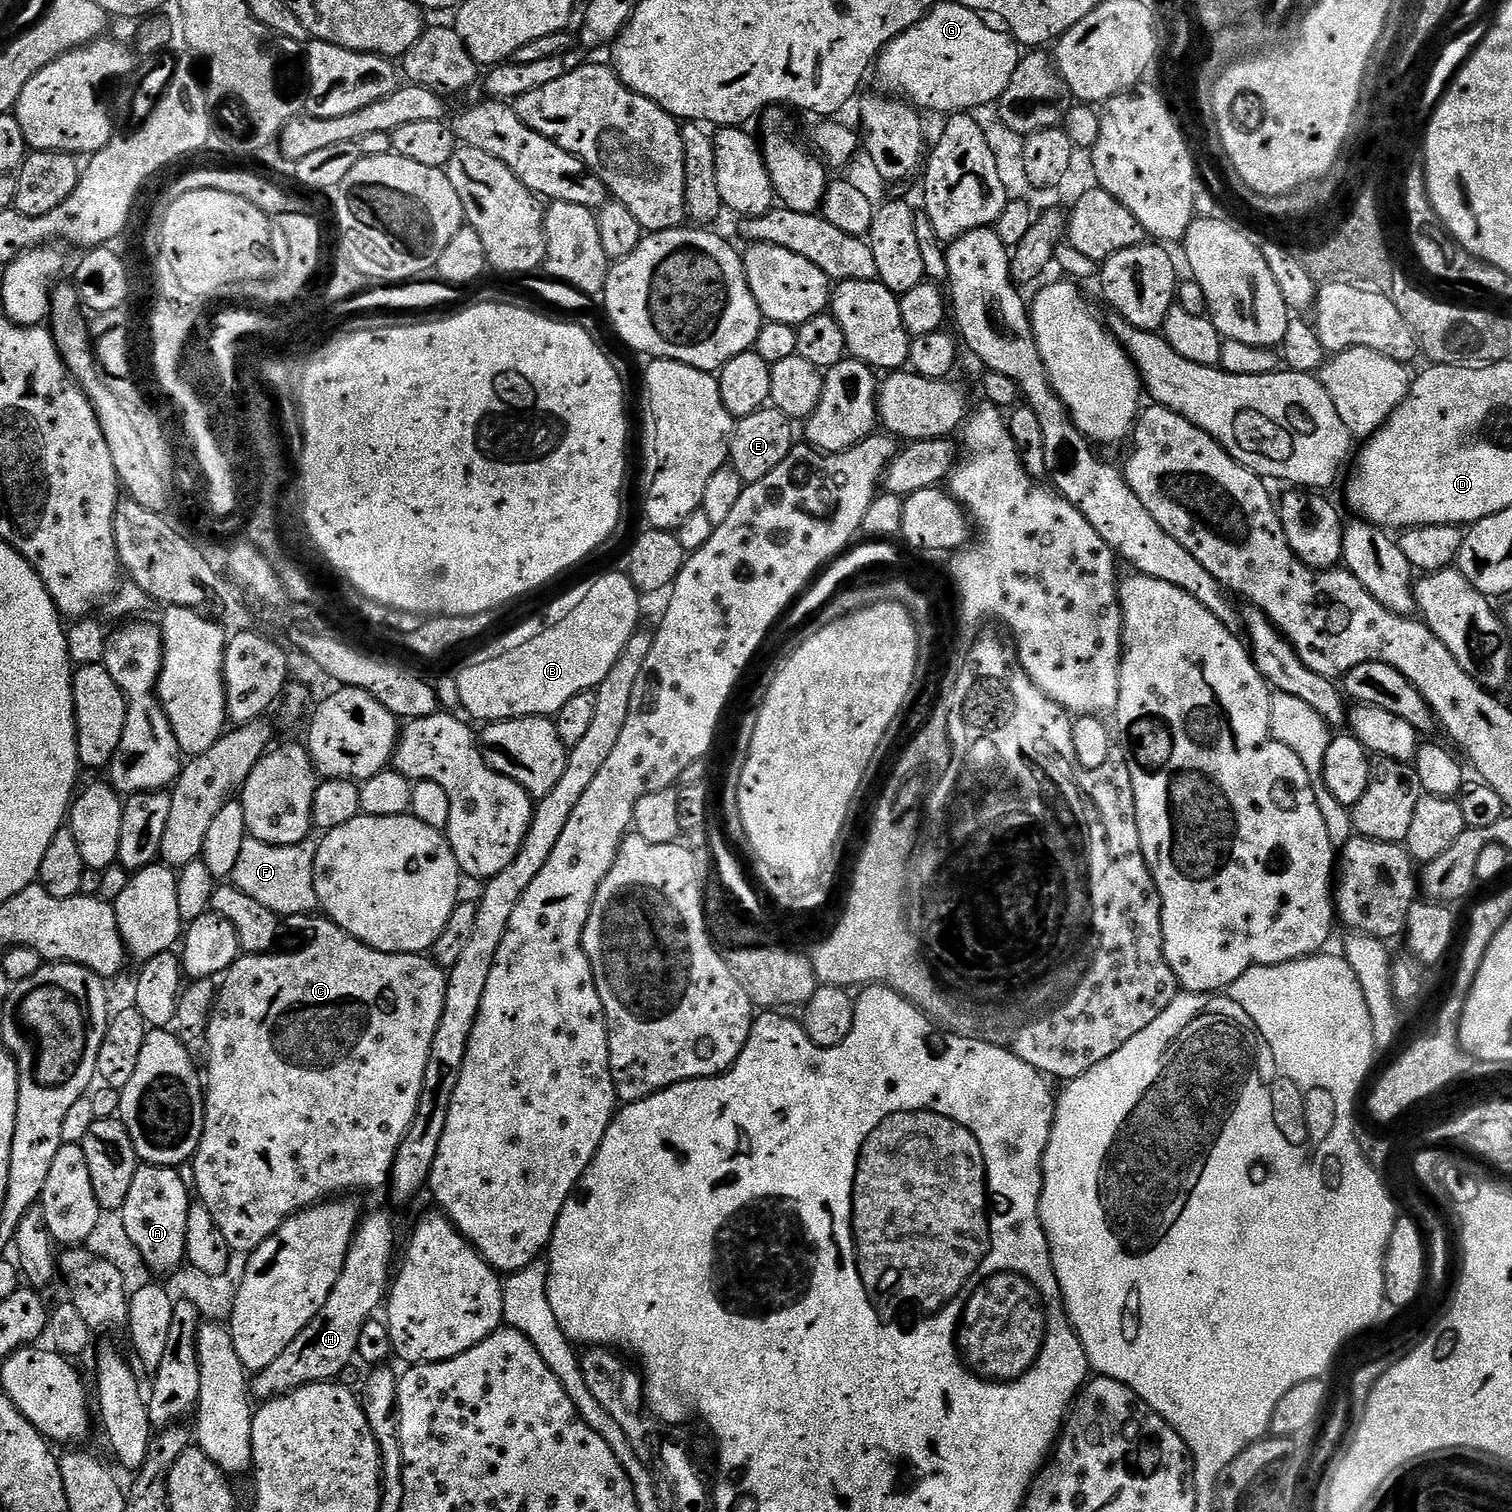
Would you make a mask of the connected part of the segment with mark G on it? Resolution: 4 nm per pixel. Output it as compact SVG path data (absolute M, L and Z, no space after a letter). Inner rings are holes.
M937 2L917 24L910 26L910 30L894 37L884 47L874 65L874 76L876 72L881 86L888 91L885 93L896 98L903 97L925 113L968 114L983 104L996 104L1006 86L1010 86L1010 78L1014 78L1014 70L1020 65L1022 48L1007 31L999 27L991 28L987 22L981 13L959 2Z

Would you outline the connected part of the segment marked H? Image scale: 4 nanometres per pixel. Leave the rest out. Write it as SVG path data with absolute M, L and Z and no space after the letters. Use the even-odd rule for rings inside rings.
M372 1212L369 1216L367 1213L356 1226L342 1274L338 1282L334 1282L326 1306L314 1314L306 1330L302 1330L302 1334L298 1334L298 1338L294 1338L294 1342L290 1342L270 1366L266 1366L266 1370L251 1377L250 1392L257 1401L285 1396L307 1384L326 1384L343 1377L340 1375L347 1370L348 1363L357 1359L358 1334L362 1332L362 1326L379 1313L376 1312L379 1308L381 1311L390 1291L390 1277L394 1272L392 1255L395 1252L396 1228L391 1218L384 1212Z

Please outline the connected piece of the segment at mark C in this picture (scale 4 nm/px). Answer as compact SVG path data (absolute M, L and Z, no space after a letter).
M309 914L307 916L293 916L290 924L296 928L308 928L308 936L312 941L305 948L300 948L297 952L273 951L267 955L241 955L228 967L227 972L223 973L222 979L218 984L218 995L215 997L215 1004L208 1020L208 1030L206 1043L208 1042L208 1076L206 1072L206 1091L204 1094L204 1129L200 1145L196 1155L190 1161L192 1168L191 1179L194 1181L194 1192L198 1195L199 1203L206 1206L210 1218L222 1230L222 1238L226 1238L228 1247L233 1253L251 1254L266 1238L270 1238L281 1228L281 1226L291 1218L296 1212L301 1212L303 1208L310 1208L313 1204L327 1201L329 1198L339 1197L341 1194L352 1194L355 1188L380 1188L389 1183L392 1174L392 1163L398 1154L398 1146L402 1146L402 1138L406 1130L410 1130L410 1122L414 1122L414 1114L418 1110L418 1098L422 1098L422 1078L426 1078L426 1061L430 1058L430 1042L434 1042L434 1030L438 1030L438 1022L442 1018L442 1006L446 1002L446 986L448 985L448 974L445 969L438 967L435 961L427 955L411 952L410 954L394 954L393 952L379 952L373 948L368 948L362 942L358 942L350 934L346 934L337 926L334 921L325 918L320 914Z

